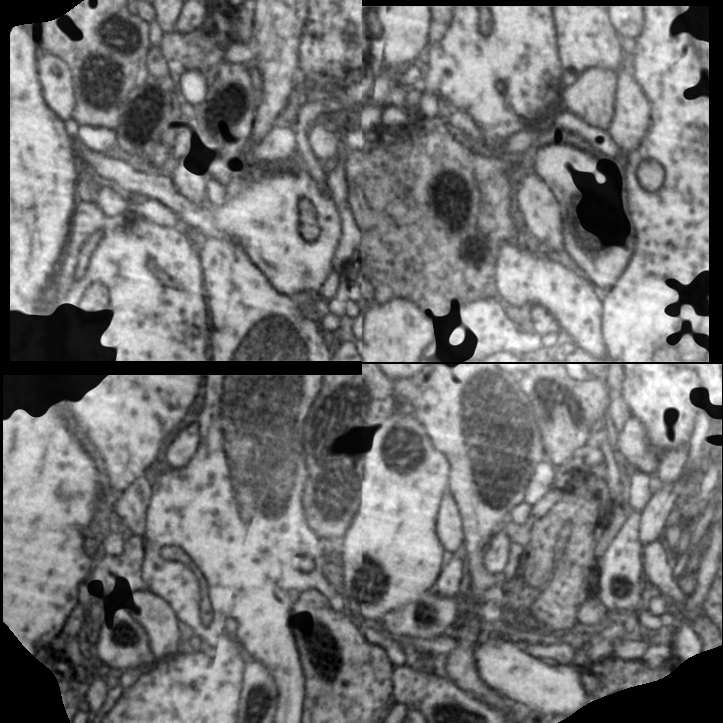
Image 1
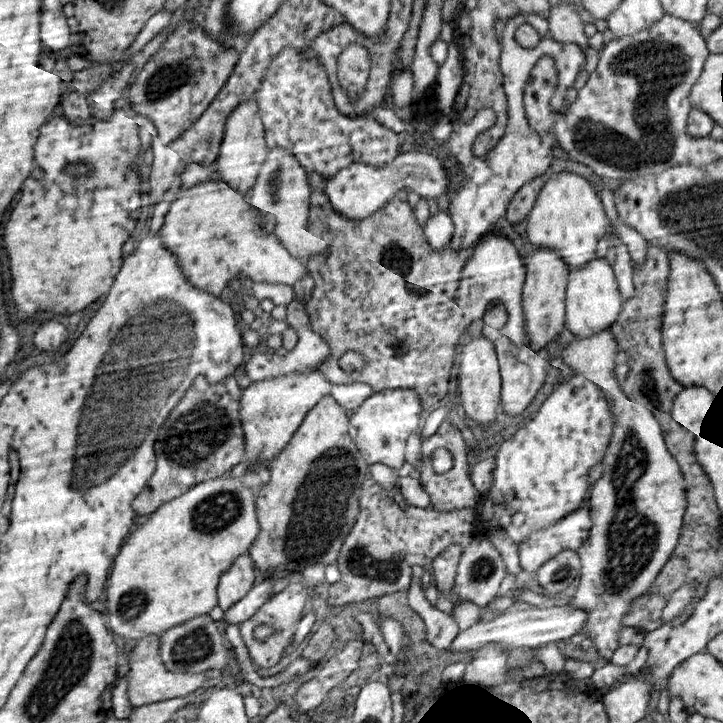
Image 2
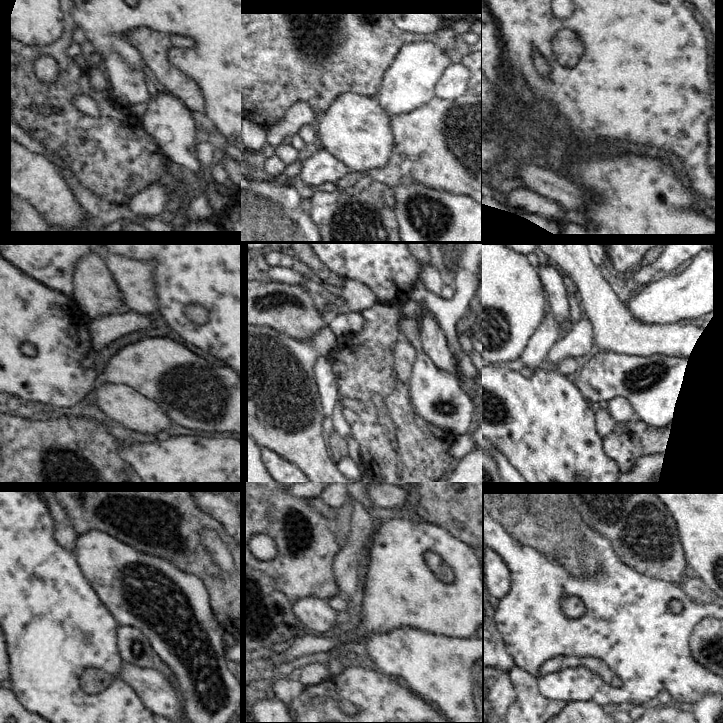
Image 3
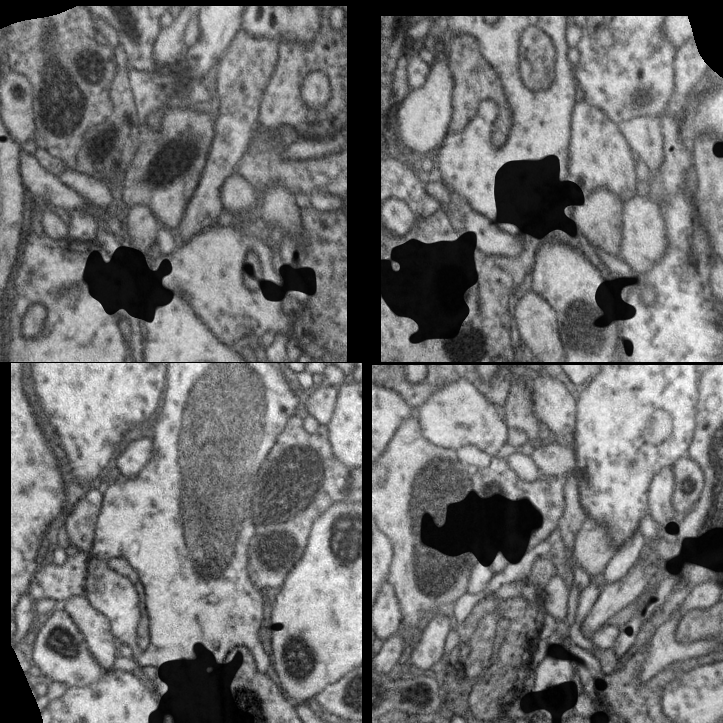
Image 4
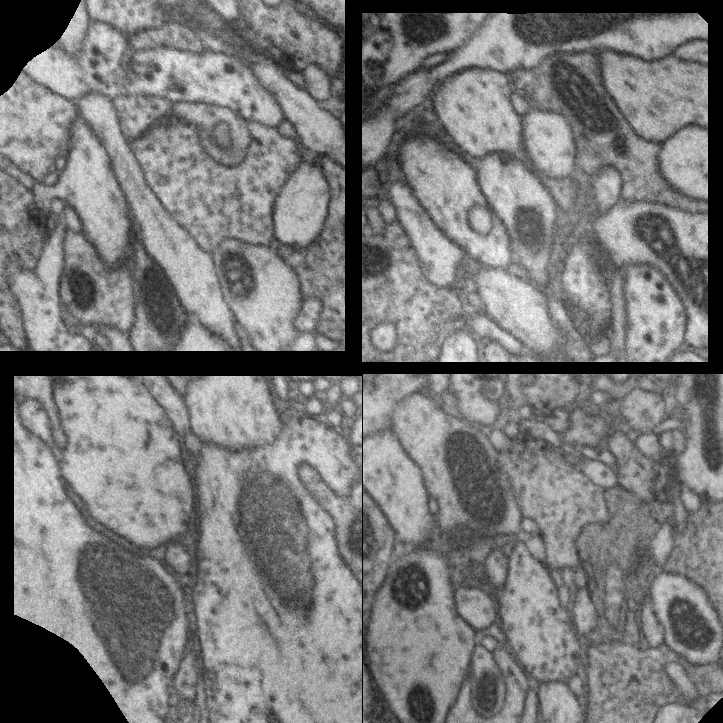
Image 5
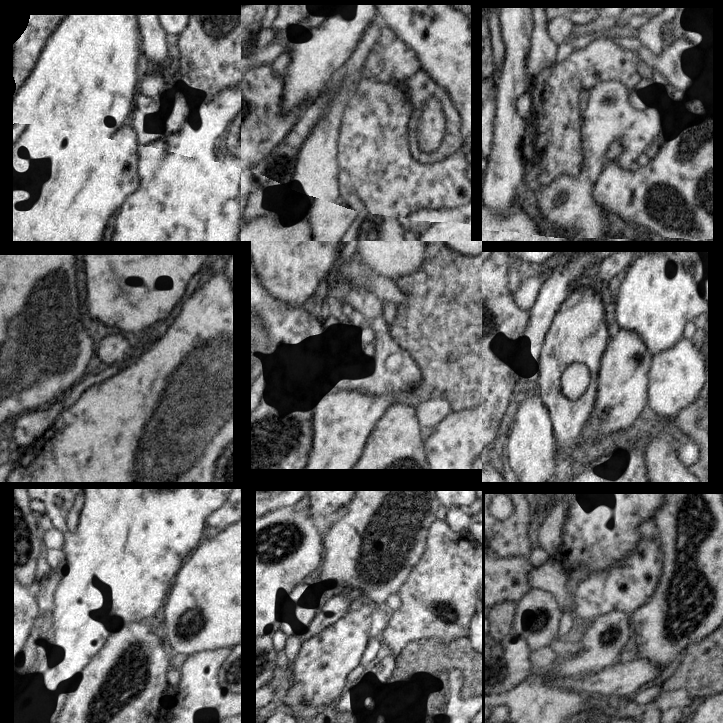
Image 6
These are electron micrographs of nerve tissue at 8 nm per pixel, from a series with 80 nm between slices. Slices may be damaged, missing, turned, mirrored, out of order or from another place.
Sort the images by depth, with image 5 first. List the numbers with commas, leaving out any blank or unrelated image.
5, 6, 2, 4, 1, 3

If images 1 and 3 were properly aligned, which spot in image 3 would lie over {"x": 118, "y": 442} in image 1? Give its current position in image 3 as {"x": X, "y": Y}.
{"x": 671, "y": 117}

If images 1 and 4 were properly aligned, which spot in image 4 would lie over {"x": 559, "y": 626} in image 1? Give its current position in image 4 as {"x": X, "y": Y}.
{"x": 485, "y": 722}

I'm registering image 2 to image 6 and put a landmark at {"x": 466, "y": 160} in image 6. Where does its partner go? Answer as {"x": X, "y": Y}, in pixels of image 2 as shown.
{"x": 391, "y": 112}

